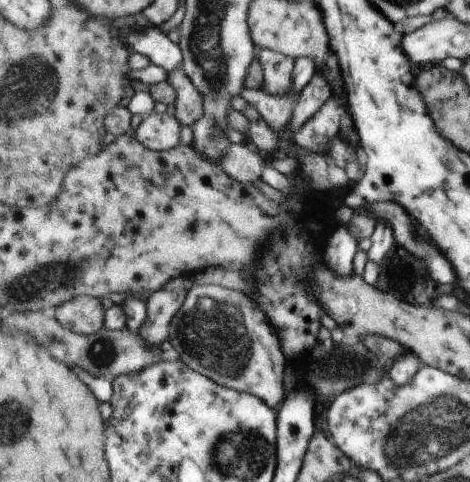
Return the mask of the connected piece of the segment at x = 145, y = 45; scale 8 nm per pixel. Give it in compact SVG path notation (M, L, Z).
M150 26L140 34L121 30L122 41L131 47L131 51L147 57L151 64L167 72L181 69L181 51L178 44L172 43L158 27Z

